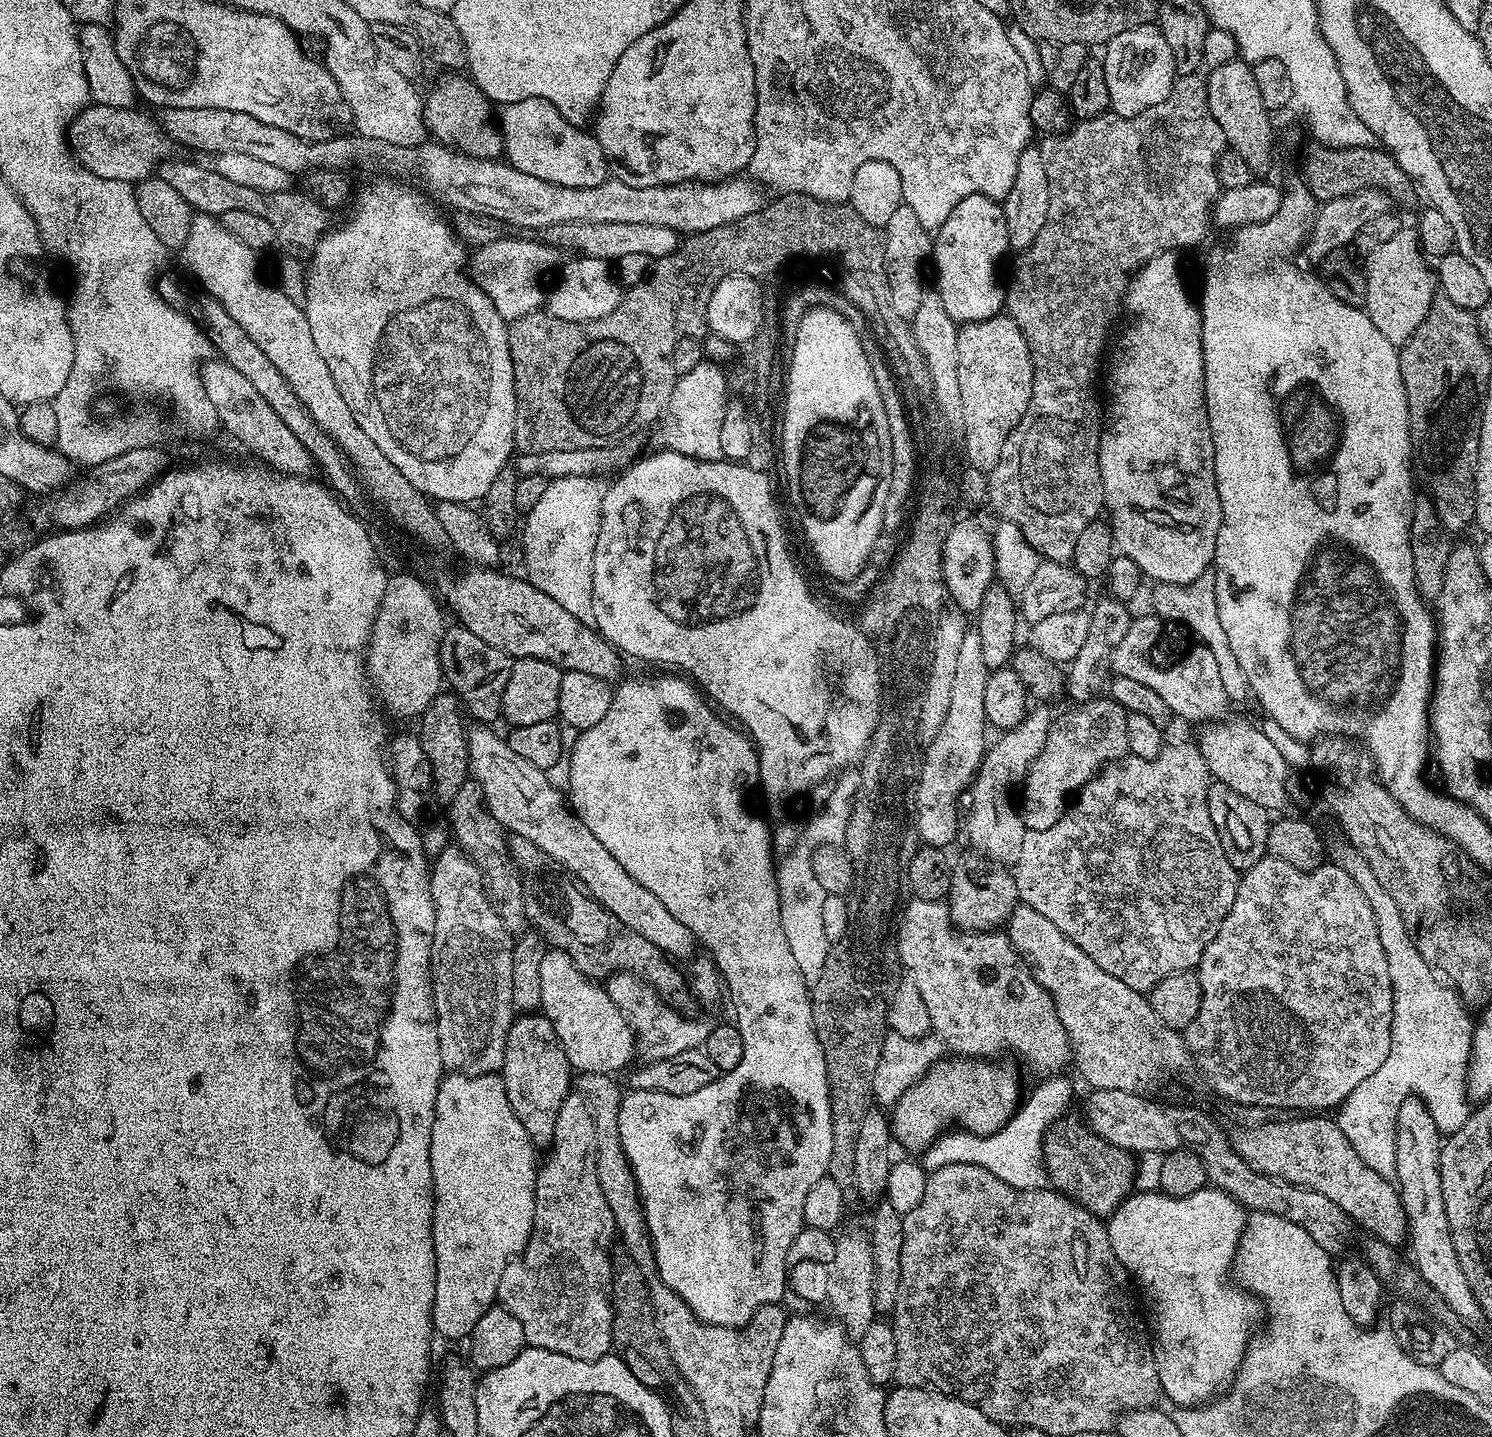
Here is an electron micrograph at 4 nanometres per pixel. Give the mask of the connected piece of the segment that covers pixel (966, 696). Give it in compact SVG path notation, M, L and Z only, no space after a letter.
M975 630L965 631L954 673L950 711L946 713L946 722L942 722L942 730L938 730L938 734L927 743L923 751L920 775L916 781L916 833L929 848L947 849L956 831L959 828L961 831L962 812L956 809L956 803L963 792L965 795L969 791L976 778L986 747L984 731L990 728L984 709L988 679L990 669L982 654L982 638Z

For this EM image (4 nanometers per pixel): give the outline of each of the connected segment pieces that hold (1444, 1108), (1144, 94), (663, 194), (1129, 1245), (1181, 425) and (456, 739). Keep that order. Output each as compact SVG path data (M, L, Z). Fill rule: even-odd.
M1341 843L1341 848L1331 849L1331 859L1358 885L1358 890L1366 894L1366 902L1370 902L1370 910L1374 910L1374 920L1378 926L1378 938L1382 941L1382 950L1386 954L1386 966L1390 966L1390 982L1394 994L1394 1010L1392 1011L1392 1029L1390 1030L1390 1054L1386 1054L1386 1062L1365 1078L1361 1084L1354 1086L1350 1094L1338 1106L1334 1119L1342 1134L1350 1142L1366 1162L1366 1166L1377 1169L1381 1176L1388 1178L1396 1171L1396 1119L1402 1102L1409 1098L1423 1100L1428 1113L1434 1120L1434 1126L1441 1134L1451 1134L1458 1131L1468 1121L1469 1105L1466 1103L1466 1077L1468 1074L1468 1059L1472 1053L1473 1017L1468 1017L1466 1007L1456 989L1449 986L1418 954L1418 946L1414 946L1414 938L1410 930L1406 930L1406 922L1402 920L1402 910L1398 910L1394 898L1378 883L1374 870L1370 870L1370 862L1358 854L1353 844Z
M1155 23L1143 24L1134 30L1126 30L1126 34L1118 34L1118 38L1108 41L1104 46L1105 54L1102 55L1101 64L1106 77L1106 88L1110 95L1109 109L1113 115L1120 117L1134 117L1144 110L1164 101L1172 92L1173 82L1177 79L1176 63L1166 43L1162 38L1159 27Z
M165 108L159 114L160 127L173 145L179 147L181 144L184 148L209 154L247 154L293 174L345 170L359 160L373 160L384 167L381 169L392 174L413 172L429 193L435 194L441 201L444 199L450 207L456 208L457 213L489 216L491 220L501 221L505 225L513 224L516 230L547 230L566 222L646 222L653 226L670 226L670 230L678 234L691 234L738 222L738 218L754 214L766 203L765 189L744 174L729 176L727 180L666 186L634 186L622 178L609 178L598 186L571 188L558 186L554 182L542 182L542 178L534 178L534 174L522 174L522 170L513 168L503 159L478 160L463 156L439 142L425 142L414 149L389 148L356 134L337 134L328 140L303 140L298 138L298 134L258 122L258 118L250 118L250 114L238 114L238 110Z
M1211 1186L1198 1190L1198 1194L1186 1194L1186 1198L1165 1196L1159 1190L1139 1192L1137 1191L1135 1194L1129 1196L1127 1200L1123 1200L1116 1208L1116 1211L1107 1217L1106 1227L1108 1229L1108 1237L1110 1238L1110 1246L1114 1246L1114 1254L1118 1254L1118 1262L1122 1262L1122 1266L1128 1272L1129 1277L1137 1285L1140 1283L1144 1287L1144 1296L1148 1299L1149 1313L1147 1312L1147 1315L1150 1317L1150 1339L1154 1345L1156 1354L1158 1382L1160 1383L1161 1393L1165 1397L1169 1396L1176 1403L1175 1407L1177 1409L1199 1408L1209 1403L1213 1397L1223 1393L1229 1387L1230 1381L1242 1366L1244 1356L1248 1353L1249 1343L1254 1336L1254 1331L1252 1332L1252 1316L1246 1309L1240 1308L1240 1304L1253 1303L1254 1297L1251 1292L1244 1291L1239 1283L1233 1282L1230 1279L1234 1272L1236 1251L1240 1245L1240 1236L1244 1232L1246 1209L1243 1204L1236 1201L1230 1194L1226 1194L1221 1188Z
M1160 252L1154 258L1150 258L1138 269L1135 276L1132 278L1131 284L1128 286L1128 295L1124 297L1122 305L1123 311L1128 311L1128 325L1124 328L1124 333L1116 340L1116 349L1112 352L1112 361L1107 361L1106 372L1108 368L1108 404L1106 400L1106 419L1102 424L1102 431L1100 433L1100 449L1098 450L1098 466L1100 467L1100 473L1102 474L1102 490L1104 491L1104 506L1110 513L1112 511L1112 517L1110 517L1110 523L1112 525L1112 536L1116 540L1116 547L1119 555L1131 558L1134 564L1138 566L1141 577L1147 578L1149 581L1156 584L1189 584L1197 580L1200 575L1206 571L1209 571L1213 567L1216 558L1216 543L1218 542L1218 530L1220 529L1220 523L1222 522L1222 506L1220 505L1220 499L1218 498L1218 486L1216 485L1216 475L1214 474L1214 438L1212 437L1212 431L1210 430L1210 418L1208 417L1208 411L1206 410L1206 398L1204 397L1204 347L1202 346L1202 318L1200 317L1200 306L1195 295L1192 296L1188 293L1188 288L1184 285L1184 276L1180 273L1180 264L1176 261L1178 258L1176 252Z
M441 691L440 695L434 698L434 702L430 702L430 706L418 717L418 735L422 742L422 750L426 750L426 758L430 758L430 766L432 767L432 783L434 792L437 797L441 796L444 802L452 800L454 794L458 794L458 789L470 779L470 769L468 767L468 728L466 727L465 713L462 711L460 697L451 691Z

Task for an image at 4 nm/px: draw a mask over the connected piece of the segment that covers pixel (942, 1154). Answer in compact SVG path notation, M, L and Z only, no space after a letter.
M1061 1074L1043 1081L1041 1088L1036 1088L1032 1096L1025 1095L1016 1113L994 1134L979 1136L963 1130L948 1130L944 1135L925 1148L922 1163L925 1169L969 1164L982 1166L1002 1178L1015 1188L1043 1188L1049 1183L1048 1170L1044 1166L1044 1137L1048 1129L1065 1115L1068 1103L1072 1100L1072 1084L1067 1075Z

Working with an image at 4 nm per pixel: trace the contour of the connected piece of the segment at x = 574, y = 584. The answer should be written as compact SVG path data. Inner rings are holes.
M596 476L549 479L542 498L523 517L524 568L526 578L542 594L550 594L578 622L595 625L594 546L602 522L605 481Z

